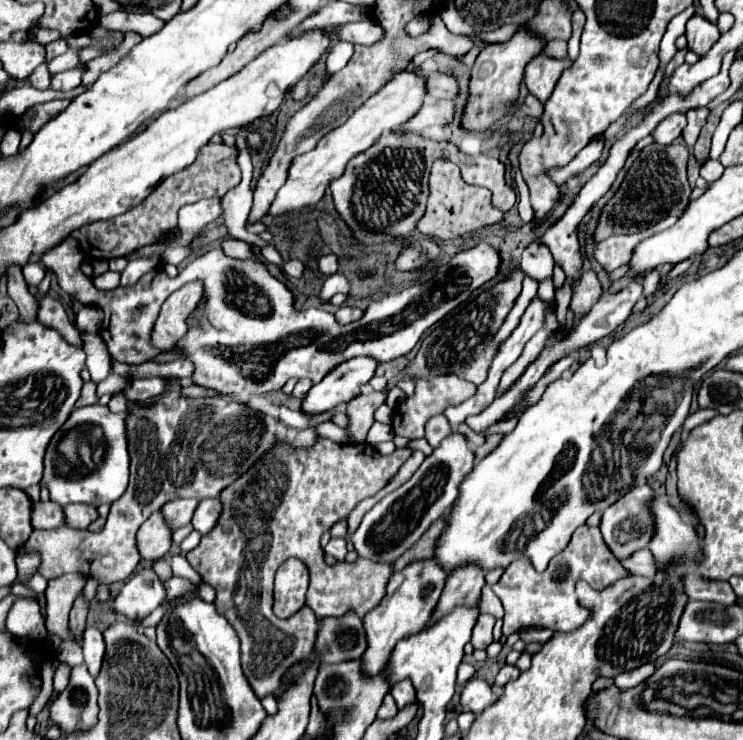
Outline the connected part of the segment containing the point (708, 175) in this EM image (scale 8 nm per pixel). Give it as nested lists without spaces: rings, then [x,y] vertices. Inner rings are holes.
[[[707,159],[701,167],[701,177],[707,181],[707,183],[713,183],[715,179],[719,179],[723,173],[723,165],[719,161],[713,161],[713,159]]]

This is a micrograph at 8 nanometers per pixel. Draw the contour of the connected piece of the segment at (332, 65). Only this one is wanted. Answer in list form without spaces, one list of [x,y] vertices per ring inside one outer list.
[[[335,41],[329,45],[327,51],[327,71],[335,73],[341,67],[345,67],[345,63],[351,59],[353,55],[353,45],[351,43],[343,43],[343,41]]]

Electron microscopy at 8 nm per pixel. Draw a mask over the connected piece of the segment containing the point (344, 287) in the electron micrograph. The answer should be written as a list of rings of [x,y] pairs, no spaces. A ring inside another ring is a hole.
[[[335,273],[335,275],[329,275],[323,283],[323,289],[321,289],[321,299],[323,301],[329,301],[335,293],[341,293],[341,291],[347,291],[349,293],[351,289],[351,283],[349,279],[343,275],[343,273]]]

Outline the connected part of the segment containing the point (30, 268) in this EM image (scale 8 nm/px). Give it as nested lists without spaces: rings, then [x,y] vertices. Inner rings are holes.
[[[31,263],[23,267],[23,277],[29,287],[37,287],[43,279],[43,265],[41,263]]]

